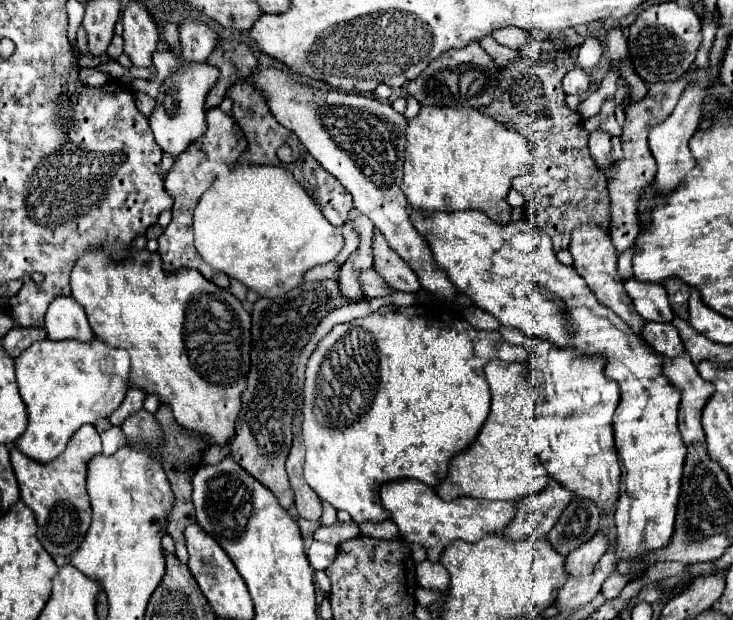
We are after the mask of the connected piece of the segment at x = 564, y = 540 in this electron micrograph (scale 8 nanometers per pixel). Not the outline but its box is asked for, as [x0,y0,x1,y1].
[547,498,599,556]

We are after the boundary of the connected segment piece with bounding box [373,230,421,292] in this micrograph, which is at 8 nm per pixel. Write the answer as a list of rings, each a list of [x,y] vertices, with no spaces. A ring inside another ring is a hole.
[[[375,230],[375,244],[373,244],[373,256],[375,256],[375,270],[387,280],[387,284],[401,292],[419,292],[421,284],[417,274],[405,264],[395,250],[389,248],[383,234]]]

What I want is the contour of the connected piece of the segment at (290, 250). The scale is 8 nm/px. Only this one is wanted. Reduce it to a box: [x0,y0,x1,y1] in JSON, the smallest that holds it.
[193,164,343,296]

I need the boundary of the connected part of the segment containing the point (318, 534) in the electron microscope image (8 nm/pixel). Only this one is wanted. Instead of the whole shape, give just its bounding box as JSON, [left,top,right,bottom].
[313,522,359,544]

